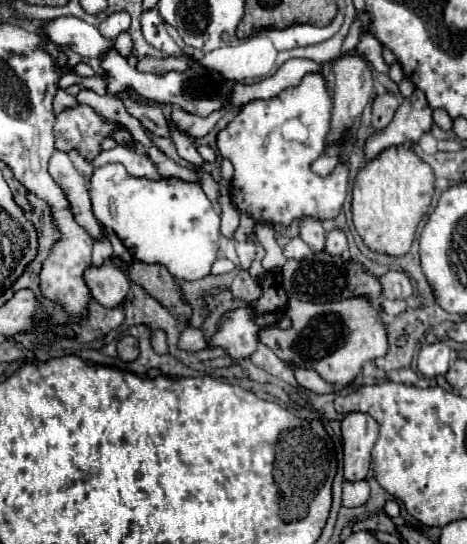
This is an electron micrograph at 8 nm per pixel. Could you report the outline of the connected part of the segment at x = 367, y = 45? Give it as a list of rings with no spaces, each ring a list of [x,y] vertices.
[[[363,31],[361,41],[359,41],[359,45],[357,45],[357,53],[361,53],[379,73],[387,73],[387,71],[389,71],[389,65],[383,61],[381,49],[383,49],[381,43],[379,43],[375,37],[371,37],[369,33]]]

